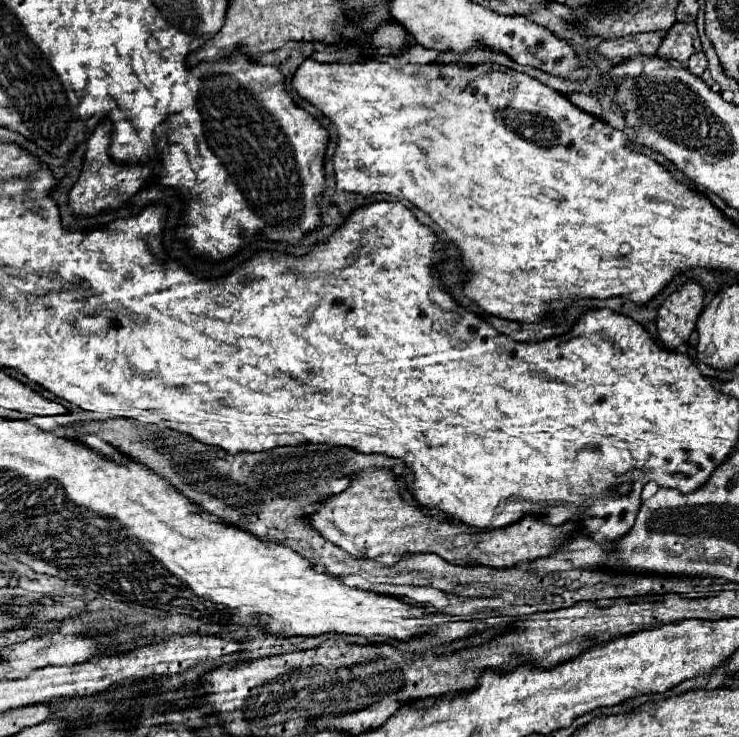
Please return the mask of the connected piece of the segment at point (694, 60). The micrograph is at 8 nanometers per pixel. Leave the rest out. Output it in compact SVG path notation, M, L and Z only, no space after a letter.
M697 52L697 54L693 54L693 56L689 58L689 70L691 70L693 74L697 74L697 76L701 76L701 74L707 70L707 58L705 58L703 52Z

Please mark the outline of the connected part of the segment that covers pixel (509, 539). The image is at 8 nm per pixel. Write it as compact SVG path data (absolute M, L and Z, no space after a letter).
M387 468L363 470L355 480L351 480L347 490L343 490L337 496L329 496L325 500L323 508L319 512L311 514L309 520L311 520L311 526L325 540L343 548L351 556L373 558L373 560L387 564L387 566L395 564L399 560L399 556L403 556L407 552L435 552L453 564L485 564L485 566L493 566L493 568L509 568L509 566L517 566L523 562L531 562L531 560L541 558L541 556L549 556L555 548L565 544L577 528L577 524L573 524L573 522L565 522L561 526L551 526L551 524L545 524L547 516L533 514L533 516L523 516L523 520L517 520L517 522L503 526L503 528L465 534L463 522L457 522L457 520L441 522L441 520L429 516L423 508L419 508L419 504L415 504L413 500L405 500L403 498L405 492L407 492L405 480L397 474L393 474L393 470L387 470Z

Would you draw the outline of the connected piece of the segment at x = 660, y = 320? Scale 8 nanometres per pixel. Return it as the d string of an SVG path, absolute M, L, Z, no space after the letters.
M689 280L657 308L657 336L667 348L675 350L687 342L697 316L703 310L703 298L701 284Z

